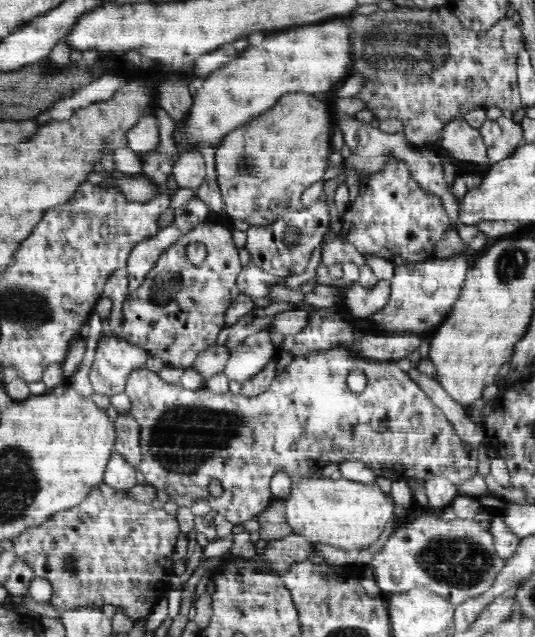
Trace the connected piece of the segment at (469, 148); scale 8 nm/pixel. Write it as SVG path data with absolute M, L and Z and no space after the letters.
M462 114L450 116L443 124L439 135L442 151L453 161L472 162L485 172L490 166L487 147L482 134L472 127Z

